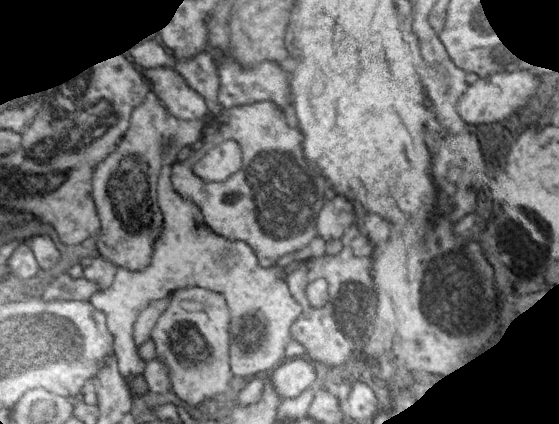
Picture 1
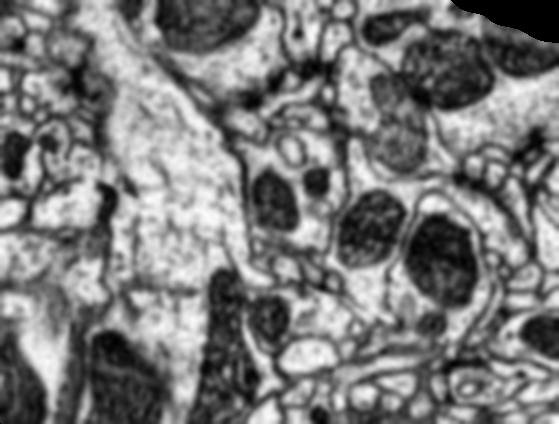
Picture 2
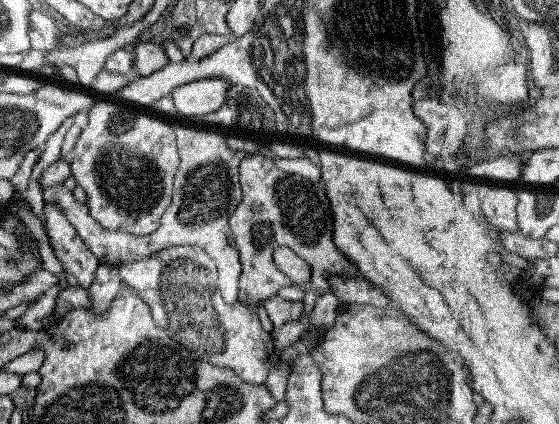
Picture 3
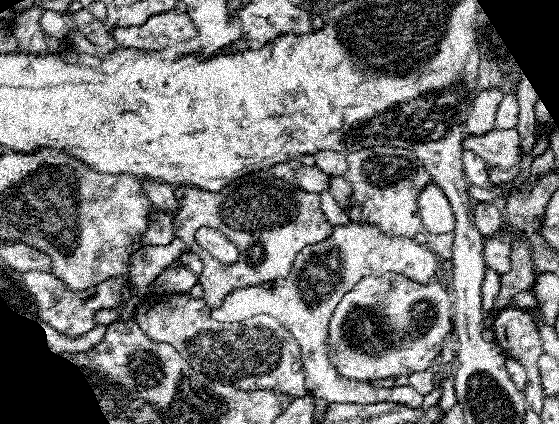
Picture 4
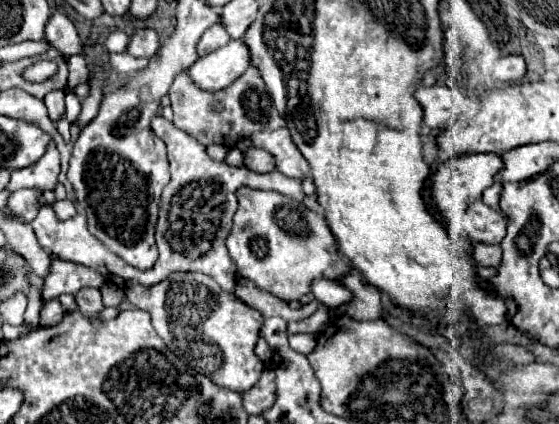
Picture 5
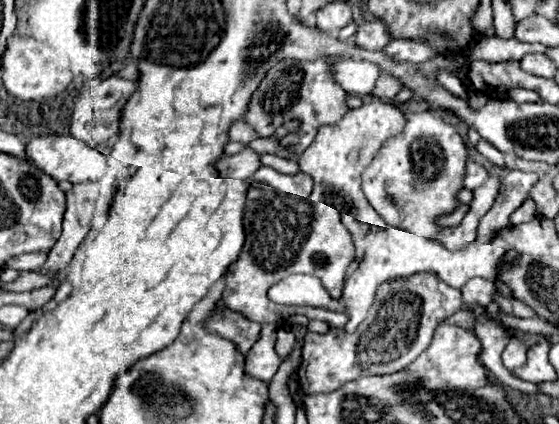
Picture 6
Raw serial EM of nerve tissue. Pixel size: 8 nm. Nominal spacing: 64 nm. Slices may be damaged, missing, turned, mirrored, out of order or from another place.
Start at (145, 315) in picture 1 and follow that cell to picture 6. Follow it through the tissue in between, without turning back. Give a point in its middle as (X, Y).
(446, 220)

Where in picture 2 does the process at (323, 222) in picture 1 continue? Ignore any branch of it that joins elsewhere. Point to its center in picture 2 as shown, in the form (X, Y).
(285, 265)

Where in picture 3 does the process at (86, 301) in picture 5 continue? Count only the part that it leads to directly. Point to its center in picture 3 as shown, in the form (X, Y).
(76, 259)

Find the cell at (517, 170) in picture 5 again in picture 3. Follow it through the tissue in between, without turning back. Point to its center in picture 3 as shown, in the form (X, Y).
(542, 167)

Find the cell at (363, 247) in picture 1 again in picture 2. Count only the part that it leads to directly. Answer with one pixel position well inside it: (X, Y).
(253, 277)

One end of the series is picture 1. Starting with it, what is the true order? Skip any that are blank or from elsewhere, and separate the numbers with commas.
1, 6, 4, 3, 2, 5

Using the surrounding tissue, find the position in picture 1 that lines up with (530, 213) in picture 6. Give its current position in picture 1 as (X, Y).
(81, 390)

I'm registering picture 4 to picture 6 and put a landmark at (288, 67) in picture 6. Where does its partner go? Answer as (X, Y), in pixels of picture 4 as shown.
(411, 157)

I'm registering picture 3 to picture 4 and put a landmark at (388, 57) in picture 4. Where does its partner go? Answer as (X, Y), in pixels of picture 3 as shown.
(347, 53)

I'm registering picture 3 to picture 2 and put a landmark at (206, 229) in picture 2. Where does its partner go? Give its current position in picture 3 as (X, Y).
(363, 168)

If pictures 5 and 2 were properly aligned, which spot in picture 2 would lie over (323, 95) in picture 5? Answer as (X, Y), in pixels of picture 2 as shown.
(202, 313)

